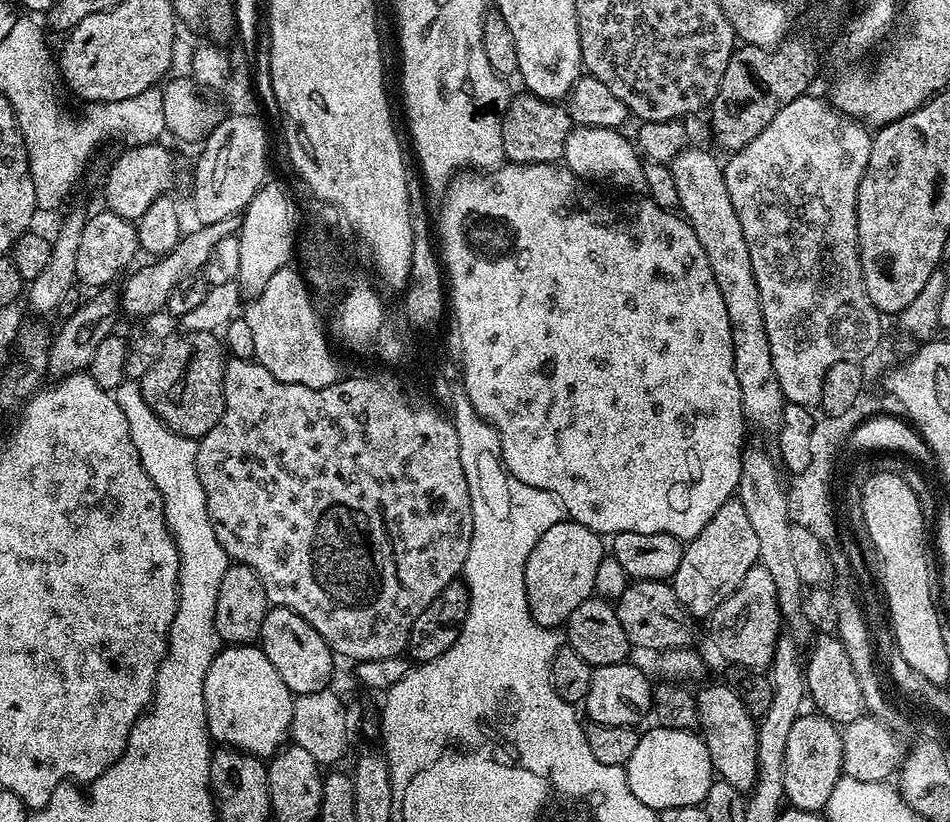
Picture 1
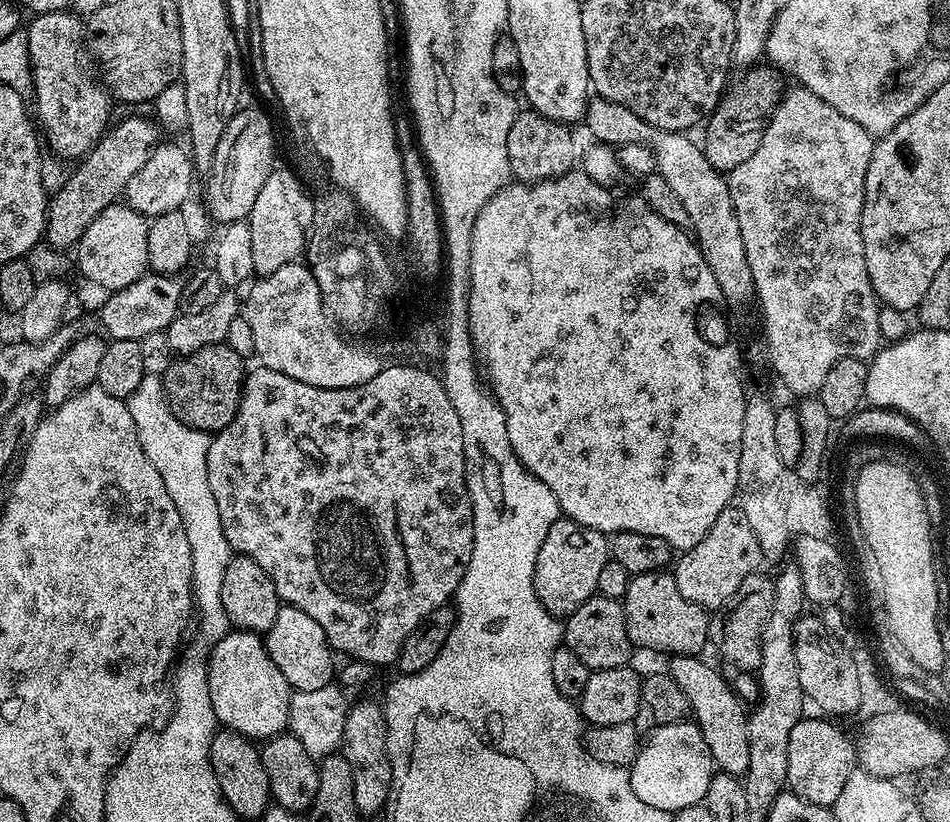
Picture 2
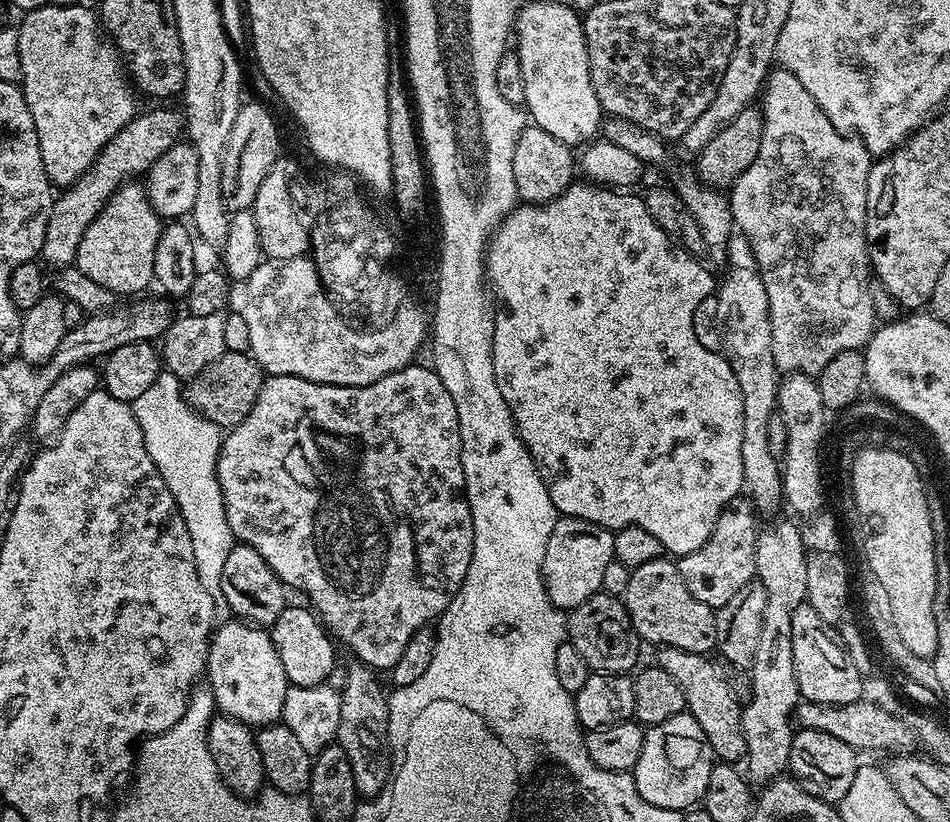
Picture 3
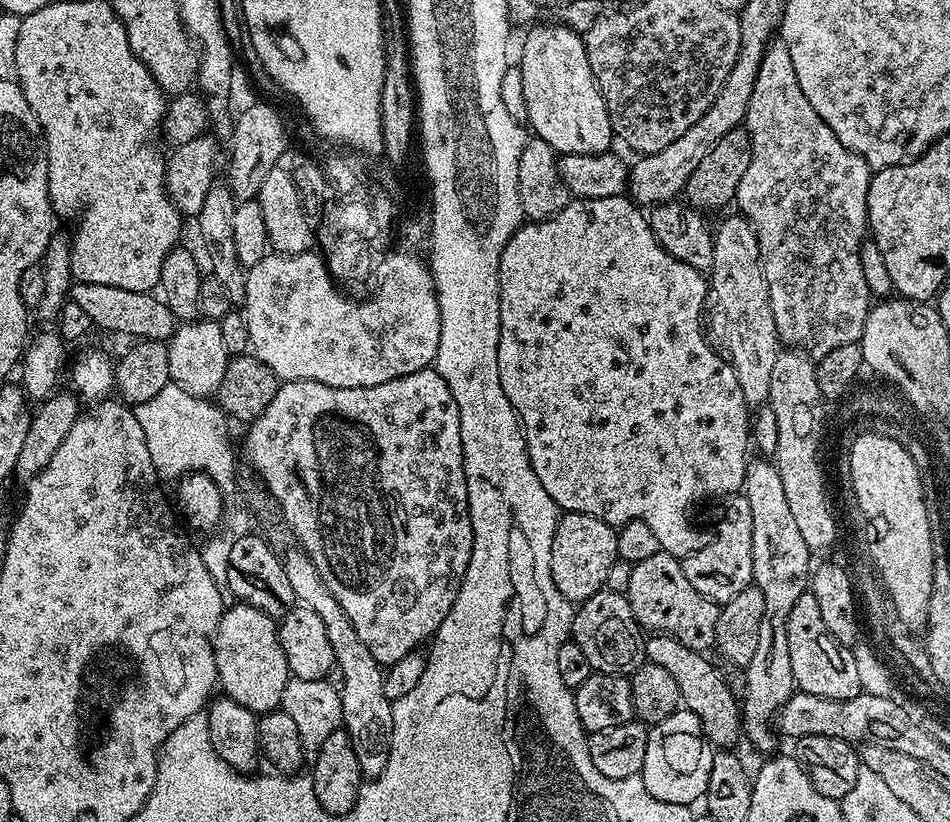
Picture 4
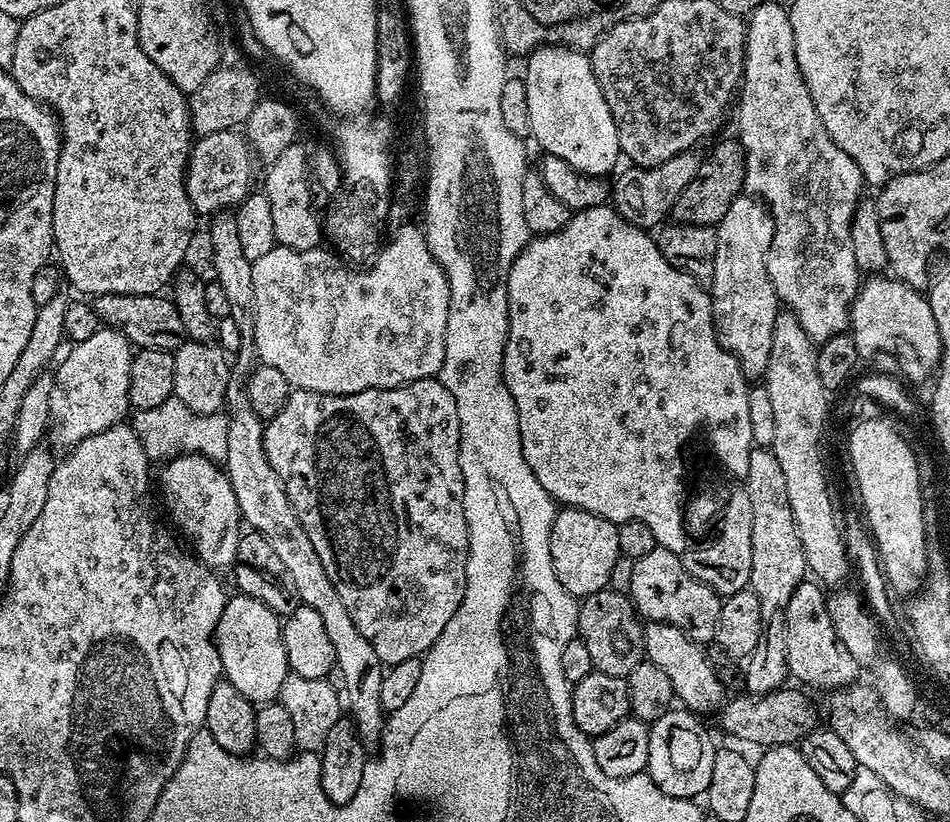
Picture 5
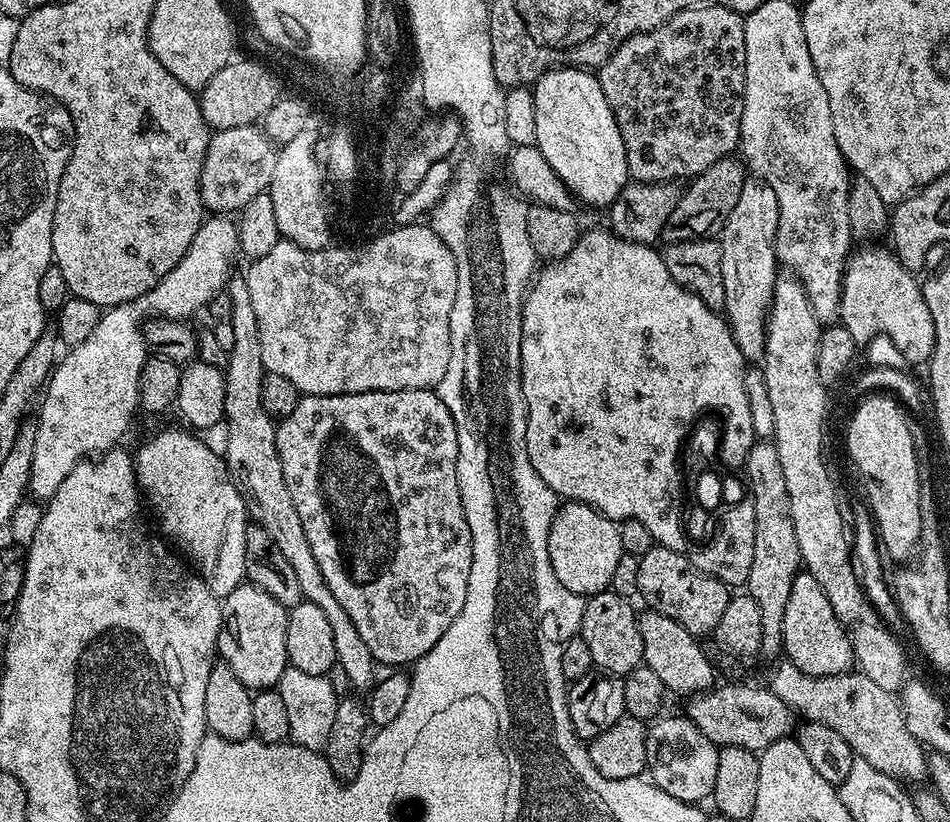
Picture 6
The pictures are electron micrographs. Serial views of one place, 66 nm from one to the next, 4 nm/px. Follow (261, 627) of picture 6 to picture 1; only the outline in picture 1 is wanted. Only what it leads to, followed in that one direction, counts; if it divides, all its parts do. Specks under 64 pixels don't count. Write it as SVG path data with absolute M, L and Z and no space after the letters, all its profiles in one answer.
M256 644L221 647L206 670L204 697L208 735L217 745L261 758L271 758L285 747L292 731L294 694Z

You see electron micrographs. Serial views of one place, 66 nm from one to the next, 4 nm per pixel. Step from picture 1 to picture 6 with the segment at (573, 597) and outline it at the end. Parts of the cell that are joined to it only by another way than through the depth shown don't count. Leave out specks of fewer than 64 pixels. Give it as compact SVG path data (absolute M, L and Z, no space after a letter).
M569 500L557 507L548 531L548 553L550 566L558 574L558 582L574 594L585 598L605 591L614 578L618 558L625 556L622 541L618 539L619 523L606 518L588 504Z

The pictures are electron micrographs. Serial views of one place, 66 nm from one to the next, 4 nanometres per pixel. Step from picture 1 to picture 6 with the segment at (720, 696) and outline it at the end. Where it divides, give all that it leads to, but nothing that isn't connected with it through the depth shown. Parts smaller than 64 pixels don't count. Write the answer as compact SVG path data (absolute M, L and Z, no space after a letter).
M651 610L641 611L638 619L644 651L643 667L654 670L654 674L662 678L664 687L669 693L695 694L707 692L713 687L714 673L704 653L704 645L690 634L690 630L686 630L686 626L678 626L674 618L666 618L666 614Z

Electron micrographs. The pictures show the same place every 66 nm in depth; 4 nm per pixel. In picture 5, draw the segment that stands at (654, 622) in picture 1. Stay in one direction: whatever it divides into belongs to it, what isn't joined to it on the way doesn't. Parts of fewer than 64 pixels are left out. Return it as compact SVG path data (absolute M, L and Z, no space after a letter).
M657 546L650 550L650 554L634 561L634 574L630 578L627 595L636 607L636 615L645 621L653 620L678 626L682 634L701 646L715 641L722 597L710 586L698 582L698 578L690 575L677 553Z

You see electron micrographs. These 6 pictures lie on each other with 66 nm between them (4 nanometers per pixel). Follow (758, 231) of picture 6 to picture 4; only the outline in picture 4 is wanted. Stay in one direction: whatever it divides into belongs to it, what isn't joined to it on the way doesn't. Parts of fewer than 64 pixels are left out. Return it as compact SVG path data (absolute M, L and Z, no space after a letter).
M733 214L726 217L720 225L715 225L714 262L707 281L708 297L704 299L707 327L709 324L720 339L719 347L723 349L731 363L734 374L738 378L738 386L742 386L742 398L746 398L749 409L759 410L767 405L770 377L774 375L774 362L778 362L780 357L782 341L774 326L774 310L770 310L770 294L766 290L766 278L760 265L758 238L746 217Z

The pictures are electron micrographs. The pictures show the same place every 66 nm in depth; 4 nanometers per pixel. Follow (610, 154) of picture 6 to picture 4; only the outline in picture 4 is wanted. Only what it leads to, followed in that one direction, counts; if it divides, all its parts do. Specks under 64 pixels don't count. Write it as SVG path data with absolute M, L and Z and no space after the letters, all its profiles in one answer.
M540 22L529 27L524 36L524 49L520 52L518 67L522 74L522 91L526 93L527 123L539 139L547 142L557 154L594 154L609 151L613 147L612 120L608 117L606 102L592 79L590 62L581 33L574 28L555 22Z

